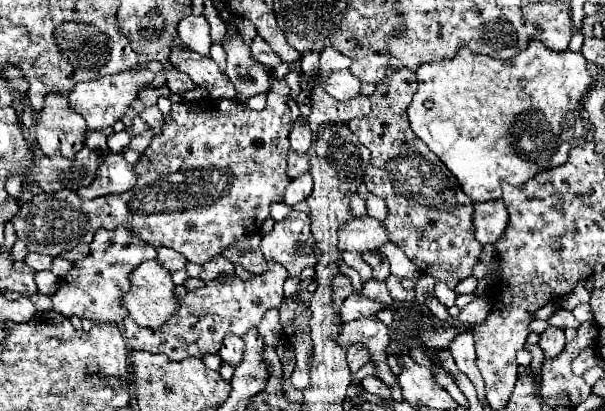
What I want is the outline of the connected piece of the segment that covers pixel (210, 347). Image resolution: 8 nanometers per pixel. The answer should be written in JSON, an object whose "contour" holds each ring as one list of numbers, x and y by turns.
{"contour":[[267,262,267,272,257,274,253,280,241,280,237,276,225,276,211,280,203,288,177,296,179,310,157,330,141,328,133,320,125,318,127,338,133,338,133,350,145,350,151,354,167,354,171,360,185,360,189,356,203,358,205,354,217,354,227,334,243,336,251,326,259,326,263,314,269,308,279,308,283,302,283,282,287,270,277,262]]}

